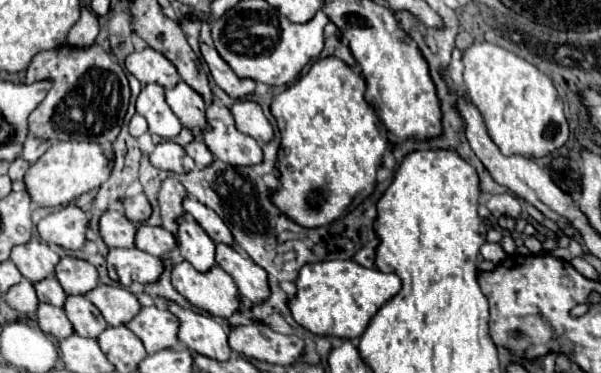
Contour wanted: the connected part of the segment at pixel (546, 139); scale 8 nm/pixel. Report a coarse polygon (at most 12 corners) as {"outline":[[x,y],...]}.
{"outline":[[493,43],[463,53],[467,95],[501,153],[565,145],[543,71]]}

